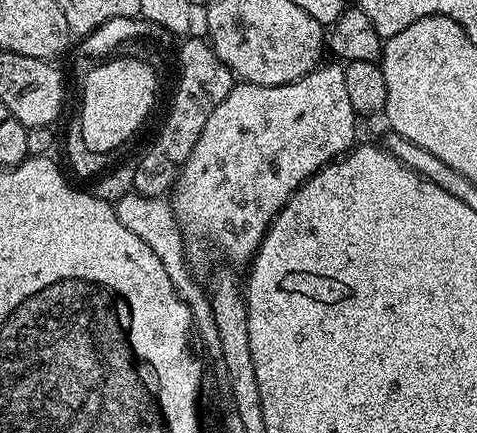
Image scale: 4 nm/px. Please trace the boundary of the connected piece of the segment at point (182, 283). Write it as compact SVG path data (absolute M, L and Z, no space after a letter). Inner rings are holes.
M131 191L128 196L122 196L118 202L114 204L114 211L120 224L127 228L128 232L135 233L148 244L148 248L160 257L160 262L164 264L165 272L177 290L180 300L183 300L189 306L189 310L193 314L194 327L199 341L208 348L209 352L214 356L221 353L219 332L216 330L215 317L212 316L209 295L206 290L198 286L193 280L192 274L186 268L186 249L183 240L182 230L179 228L179 222L175 218L173 205L164 198L144 197ZM186 257L186 258L185 258Z

